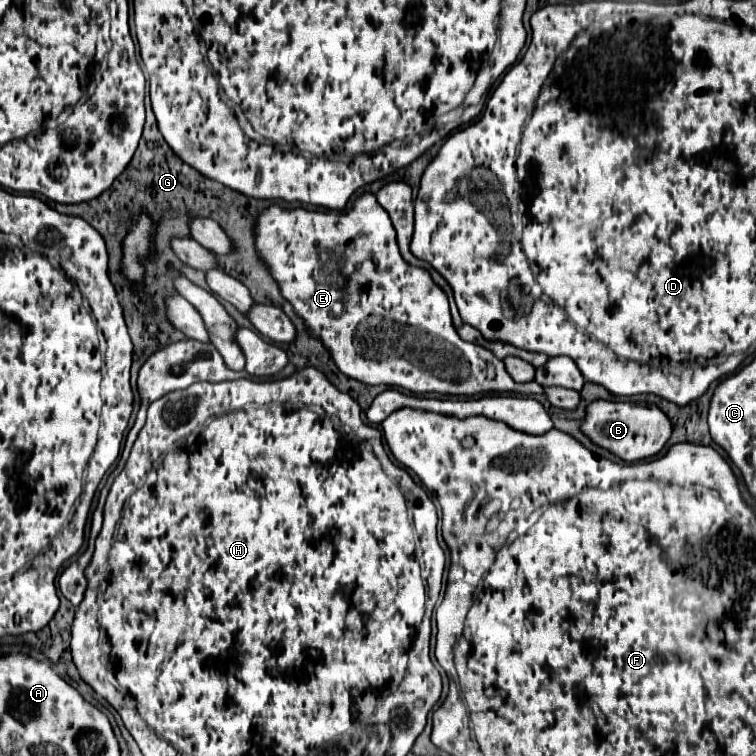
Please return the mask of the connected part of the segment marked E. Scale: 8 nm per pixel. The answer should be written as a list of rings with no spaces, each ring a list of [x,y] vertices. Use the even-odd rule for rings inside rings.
[[[362,193],[348,211],[340,213],[270,205],[254,223],[254,239],[256,251],[278,283],[282,297],[286,297],[294,313],[304,319],[310,337],[320,339],[330,351],[336,367],[344,375],[364,385],[394,385],[418,395],[482,395],[488,391],[542,395],[542,387],[536,381],[516,383],[494,353],[458,337],[446,293],[434,283],[426,269],[414,267],[402,259],[392,221],[372,193]],[[328,261],[340,261],[338,271],[330,269]]]

